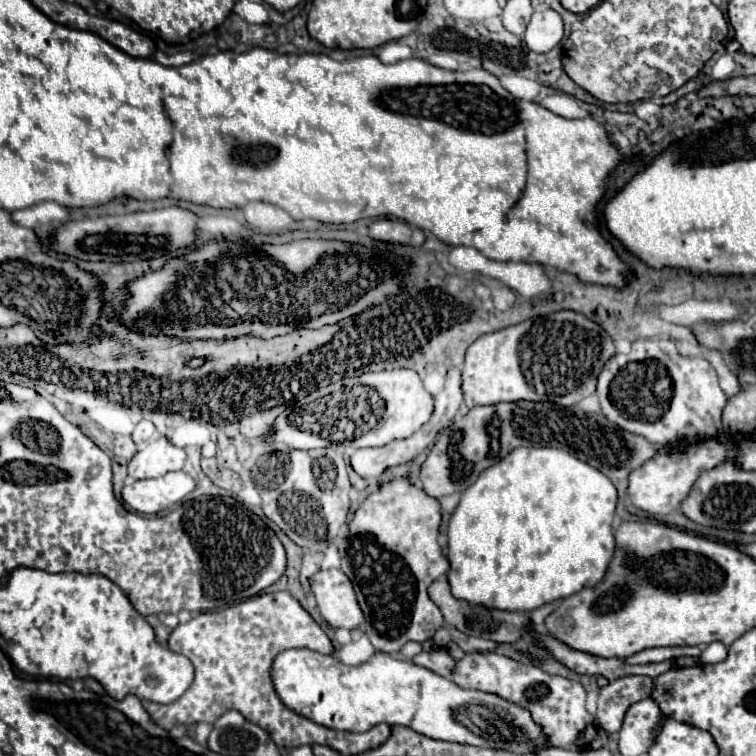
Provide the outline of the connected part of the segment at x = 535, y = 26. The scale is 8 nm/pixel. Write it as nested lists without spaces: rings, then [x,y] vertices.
[[[546,10],[542,14],[534,14],[526,32],[524,42],[532,52],[550,52],[564,36],[562,18],[554,10]]]

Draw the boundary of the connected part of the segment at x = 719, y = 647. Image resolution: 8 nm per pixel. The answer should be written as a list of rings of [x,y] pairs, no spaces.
[[[712,642],[704,648],[700,662],[702,664],[716,664],[716,662],[722,662],[724,658],[726,658],[726,646],[722,642]]]

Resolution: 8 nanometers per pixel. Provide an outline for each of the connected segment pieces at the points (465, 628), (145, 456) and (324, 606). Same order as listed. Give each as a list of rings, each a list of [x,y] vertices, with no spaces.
[[[440,576],[438,580],[434,580],[428,588],[428,596],[432,598],[432,602],[440,608],[444,622],[448,626],[458,628],[460,632],[468,634],[468,636],[480,636],[484,640],[492,640],[492,642],[516,642],[524,632],[524,624],[528,622],[528,614],[524,612],[504,612],[504,610],[492,610],[492,608],[484,608],[484,606],[472,606],[464,600],[458,600],[450,594],[450,586],[446,576]]]
[[[154,438],[140,446],[136,456],[128,464],[128,474],[136,480],[158,478],[168,472],[182,470],[186,462],[186,452],[176,448],[166,438]]]
[[[320,570],[310,578],[310,586],[322,618],[332,628],[352,630],[364,622],[352,582],[342,570]]]

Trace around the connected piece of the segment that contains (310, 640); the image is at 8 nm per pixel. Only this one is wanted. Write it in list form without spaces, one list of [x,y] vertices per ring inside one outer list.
[[[272,592],[248,598],[220,612],[202,612],[186,624],[178,624],[168,640],[170,650],[184,654],[196,666],[192,686],[172,704],[142,700],[150,718],[170,730],[174,724],[214,724],[224,712],[238,710],[248,722],[270,734],[278,748],[302,744],[334,744],[334,730],[320,726],[288,710],[270,680],[270,666],[278,652],[288,648],[310,648],[332,654],[332,644],[324,630],[288,592]]]

